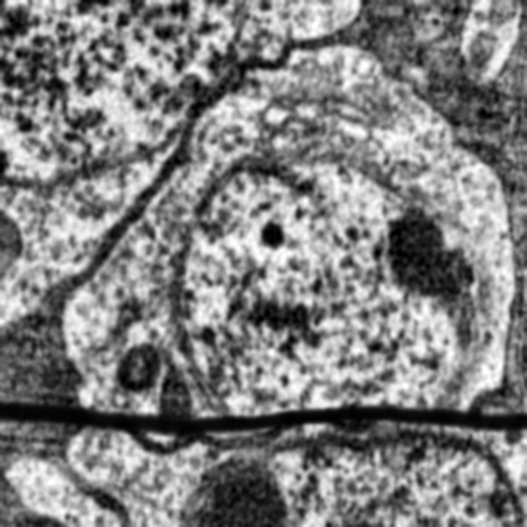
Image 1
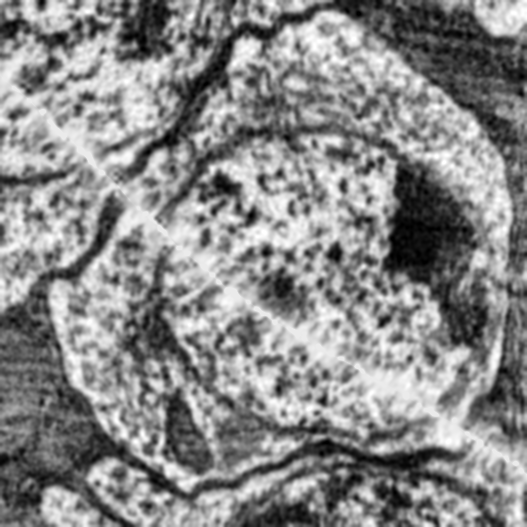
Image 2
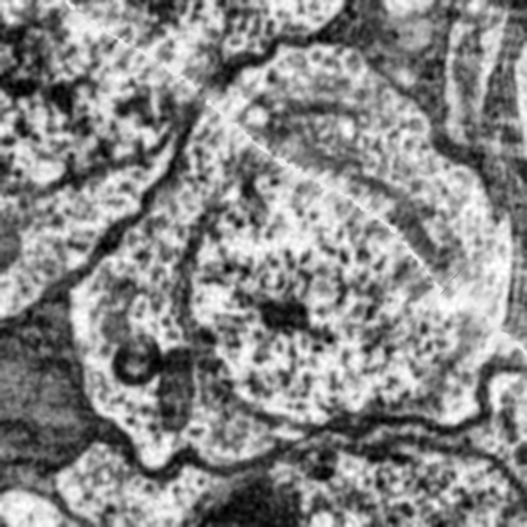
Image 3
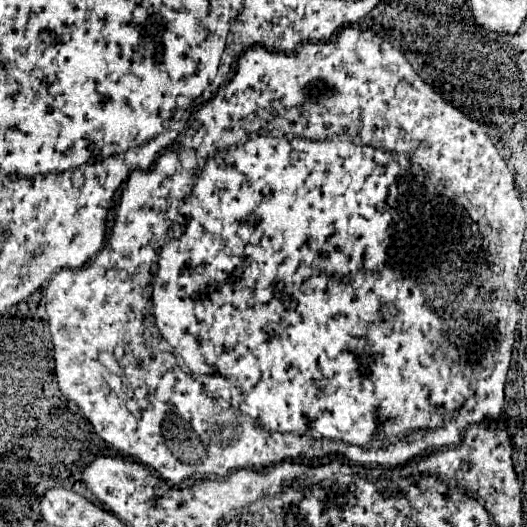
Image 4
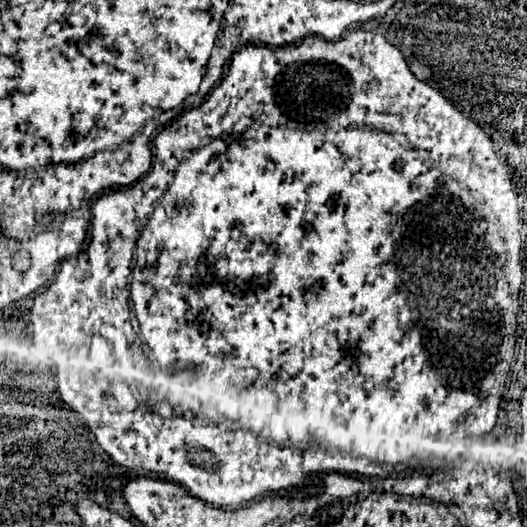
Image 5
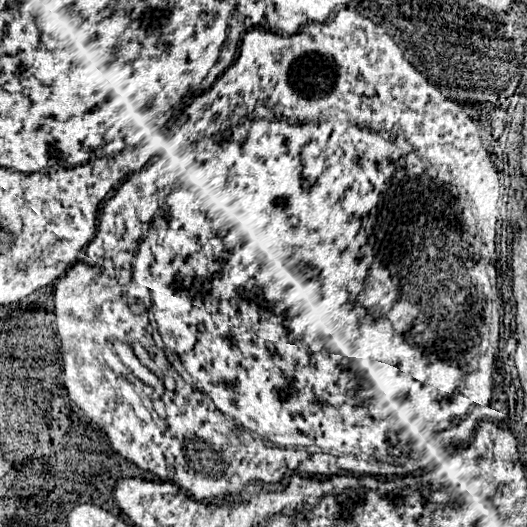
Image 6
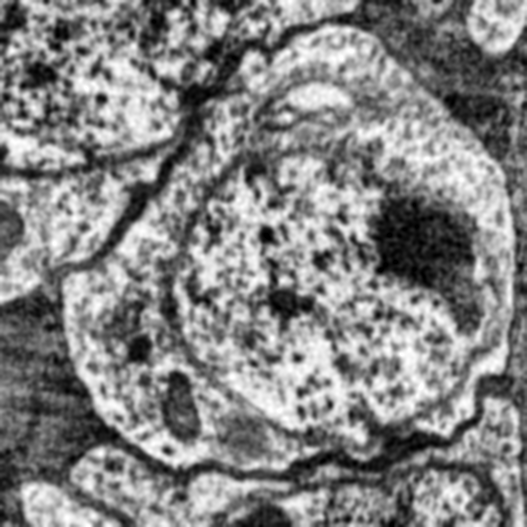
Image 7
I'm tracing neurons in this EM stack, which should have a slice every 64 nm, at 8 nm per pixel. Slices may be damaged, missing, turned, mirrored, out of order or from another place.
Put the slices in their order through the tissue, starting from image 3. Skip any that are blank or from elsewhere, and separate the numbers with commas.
3, 1, 7, 2, 4, 6, 5

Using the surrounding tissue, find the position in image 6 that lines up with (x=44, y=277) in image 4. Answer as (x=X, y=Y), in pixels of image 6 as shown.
(x=57, y=271)

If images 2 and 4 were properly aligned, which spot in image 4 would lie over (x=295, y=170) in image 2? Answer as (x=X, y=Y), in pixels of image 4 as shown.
(x=289, y=177)

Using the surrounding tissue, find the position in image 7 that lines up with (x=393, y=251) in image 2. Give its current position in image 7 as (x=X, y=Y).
(x=385, y=260)

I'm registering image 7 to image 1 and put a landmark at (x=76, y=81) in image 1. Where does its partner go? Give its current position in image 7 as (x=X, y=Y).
(x=76, y=73)

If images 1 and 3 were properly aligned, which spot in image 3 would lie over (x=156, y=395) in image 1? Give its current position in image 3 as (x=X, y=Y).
(x=154, y=385)

